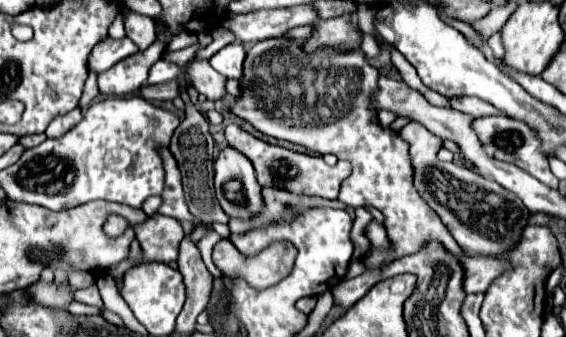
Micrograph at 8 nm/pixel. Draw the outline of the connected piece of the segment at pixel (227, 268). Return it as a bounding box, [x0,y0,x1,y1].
[212,239,296,289]

